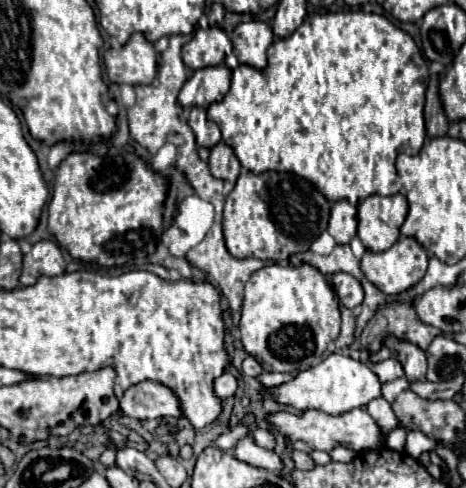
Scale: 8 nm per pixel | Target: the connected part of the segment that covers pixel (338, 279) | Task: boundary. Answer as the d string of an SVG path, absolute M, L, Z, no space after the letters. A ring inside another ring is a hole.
M338 272L330 278L332 286L334 286L334 292L336 296L340 298L340 302L346 306L346 308L354 308L358 304L362 304L364 300L364 290L360 286L360 282L350 276L350 274L344 274L344 272Z

